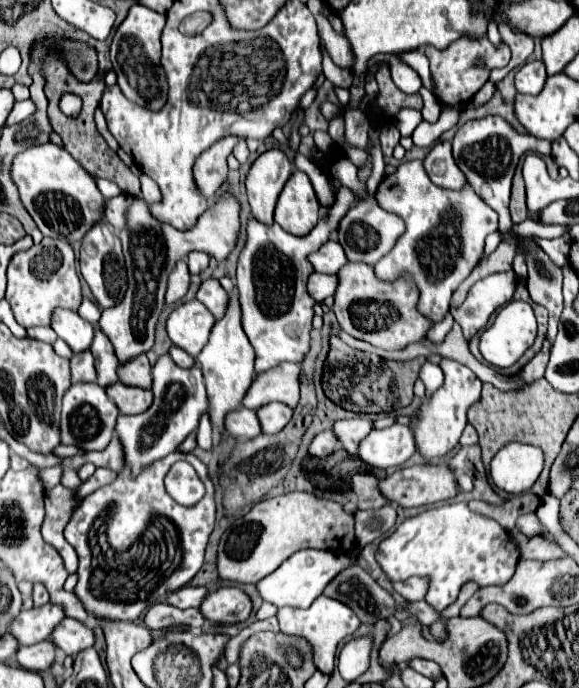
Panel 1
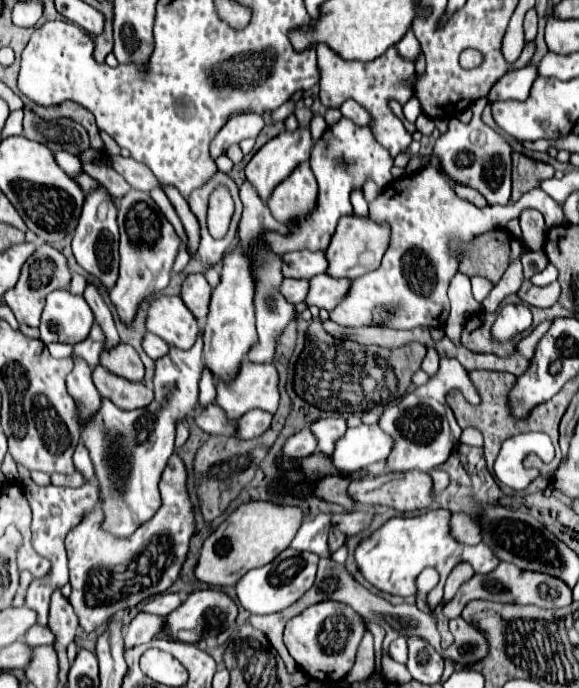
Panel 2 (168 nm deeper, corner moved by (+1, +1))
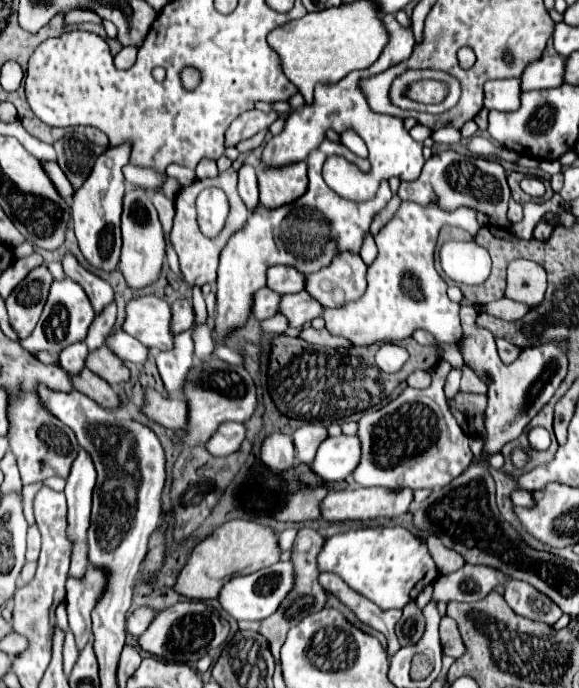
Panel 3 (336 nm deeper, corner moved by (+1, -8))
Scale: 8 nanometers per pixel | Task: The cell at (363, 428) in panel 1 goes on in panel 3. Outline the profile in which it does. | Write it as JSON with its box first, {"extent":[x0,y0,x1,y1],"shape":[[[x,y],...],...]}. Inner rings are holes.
{"extent":[292,421,328,463],"shape":[[[317,421],[308,422],[294,431],[292,439],[296,445],[296,455],[302,463],[312,463],[322,439],[328,437],[328,429]]]}

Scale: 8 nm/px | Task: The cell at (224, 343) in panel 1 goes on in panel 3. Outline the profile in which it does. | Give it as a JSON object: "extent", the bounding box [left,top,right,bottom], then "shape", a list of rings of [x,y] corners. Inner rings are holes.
{"extent":[214,139,392,341],"shape":[[[324,139],[320,147],[316,147],[306,163],[308,163],[308,191],[294,203],[286,207],[278,207],[274,211],[266,211],[260,207],[250,215],[246,225],[230,237],[228,245],[222,249],[220,267],[218,267],[218,283],[216,283],[216,317],[214,317],[214,333],[218,341],[226,341],[226,335],[232,335],[238,327],[244,327],[252,317],[254,295],[258,289],[266,287],[266,271],[278,263],[292,263],[298,271],[310,275],[330,263],[338,251],[360,251],[362,237],[370,227],[372,217],[392,199],[392,189],[388,181],[382,181],[374,199],[364,203],[354,203],[342,199],[322,179],[322,165],[330,155],[346,157],[348,161],[358,161],[344,143],[334,143]]]}

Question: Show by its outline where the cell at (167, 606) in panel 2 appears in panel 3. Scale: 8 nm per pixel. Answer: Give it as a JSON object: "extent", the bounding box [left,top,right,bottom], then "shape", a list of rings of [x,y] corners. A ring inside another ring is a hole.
{"extent":[128,607,156,637],"shape":[[[140,607],[140,609],[136,609],[130,617],[128,617],[128,631],[134,635],[134,637],[138,637],[138,635],[142,635],[148,627],[150,627],[150,623],[152,623],[152,619],[156,617],[156,609],[152,609],[150,611],[150,607]]]}

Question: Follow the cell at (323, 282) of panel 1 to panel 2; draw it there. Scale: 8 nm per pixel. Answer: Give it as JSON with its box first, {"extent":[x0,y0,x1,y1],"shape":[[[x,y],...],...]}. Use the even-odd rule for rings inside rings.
{"extent":[280,280,308,304],"shape":[[[284,280],[280,290],[282,290],[286,302],[298,304],[298,302],[304,302],[304,298],[308,294],[308,282],[306,280]]]}

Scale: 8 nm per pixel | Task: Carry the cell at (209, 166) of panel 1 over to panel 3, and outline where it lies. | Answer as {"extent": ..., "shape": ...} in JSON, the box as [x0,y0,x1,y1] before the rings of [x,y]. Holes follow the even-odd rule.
{"extent":[226,111,276,147],"shape":[[[246,111],[242,113],[238,119],[234,119],[234,123],[228,127],[226,131],[226,147],[236,147],[240,141],[254,137],[258,131],[268,129],[274,121],[276,121],[276,113],[262,113],[262,111]]]}

